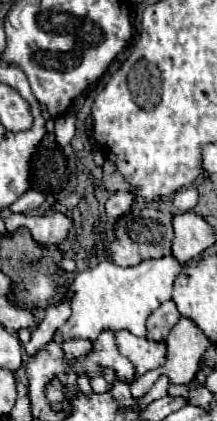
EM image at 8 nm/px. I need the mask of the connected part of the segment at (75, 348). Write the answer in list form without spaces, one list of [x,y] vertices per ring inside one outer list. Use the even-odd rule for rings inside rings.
[[[79,337],[63,339],[59,345],[63,347],[65,359],[69,361],[69,365],[73,365],[79,357],[85,357],[85,355],[93,349],[93,341],[89,341],[89,339],[79,339]]]

